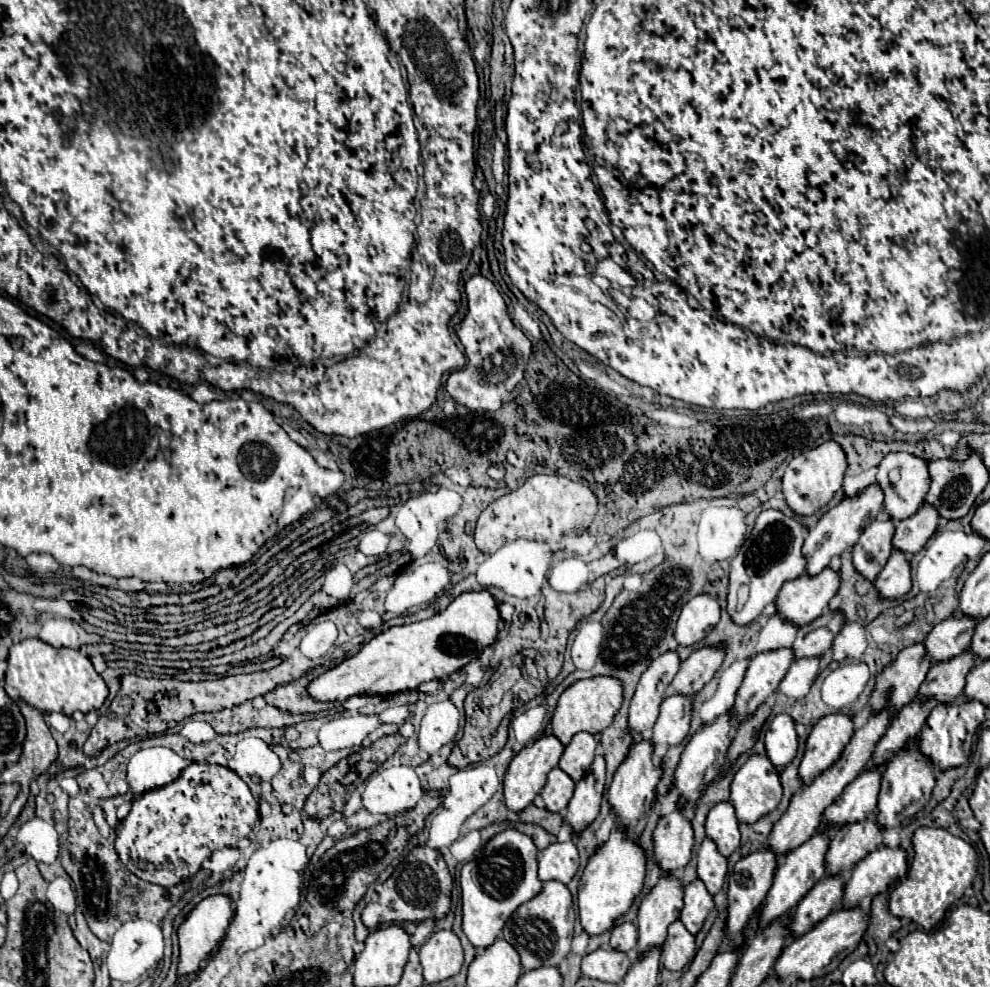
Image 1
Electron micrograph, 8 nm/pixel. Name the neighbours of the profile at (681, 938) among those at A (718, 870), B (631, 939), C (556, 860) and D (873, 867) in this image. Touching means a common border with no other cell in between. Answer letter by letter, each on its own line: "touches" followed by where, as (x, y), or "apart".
A: apart
B: apart
C: apart
D: apart

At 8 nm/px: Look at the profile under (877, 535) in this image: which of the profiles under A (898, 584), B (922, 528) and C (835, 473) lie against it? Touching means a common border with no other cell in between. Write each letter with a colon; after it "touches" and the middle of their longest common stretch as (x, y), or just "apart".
A: touches (884, 564)
B: touches (893, 535)
C: apart

